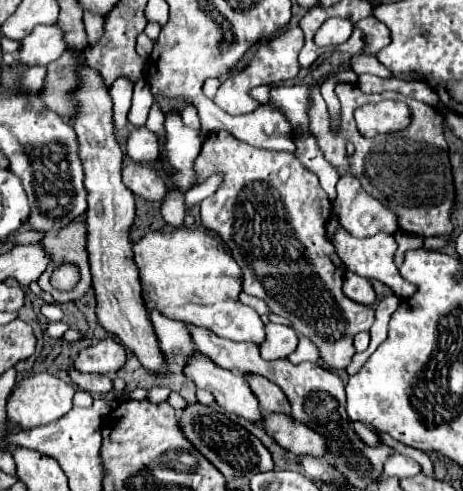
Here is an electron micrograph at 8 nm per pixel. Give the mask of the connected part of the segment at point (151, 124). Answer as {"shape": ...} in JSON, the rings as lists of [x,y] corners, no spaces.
{"shape":[[[153,104],[145,125],[150,131],[158,135],[163,161],[166,160],[165,152],[163,150],[163,146],[165,143],[164,120],[165,120],[165,117],[162,114],[159,106],[157,104]]]}

